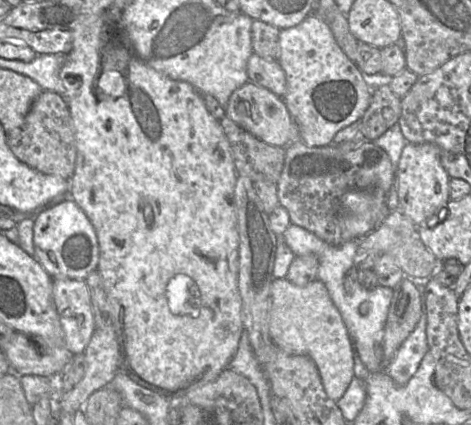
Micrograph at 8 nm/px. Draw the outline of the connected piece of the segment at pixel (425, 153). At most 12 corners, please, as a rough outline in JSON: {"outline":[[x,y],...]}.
{"outline":[[433,143],[404,146],[399,210],[417,227],[445,211],[450,177]]}

